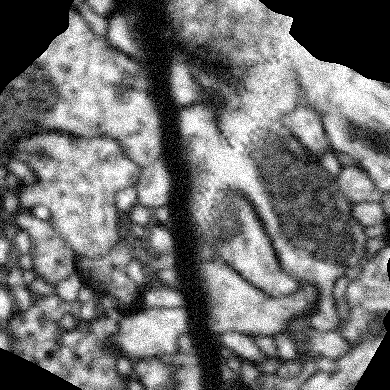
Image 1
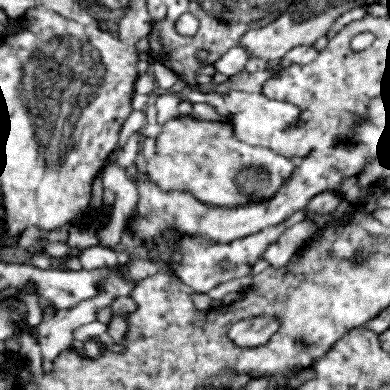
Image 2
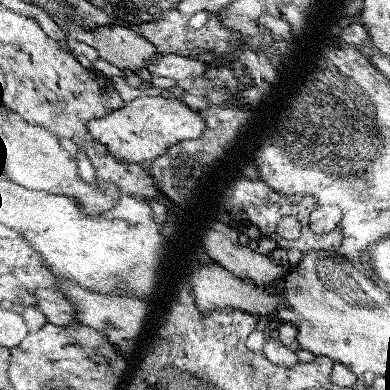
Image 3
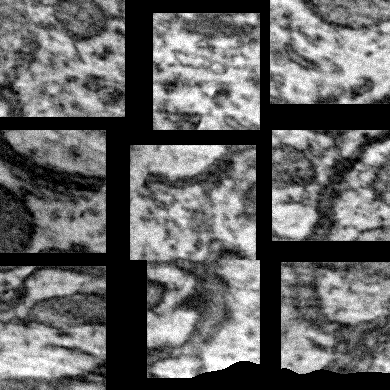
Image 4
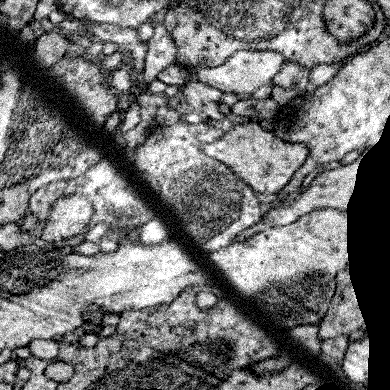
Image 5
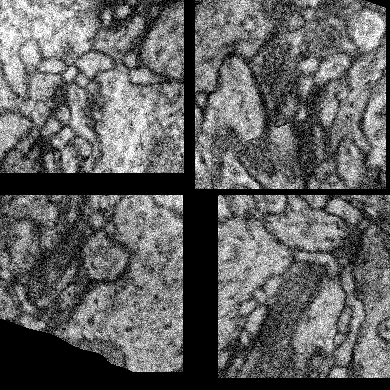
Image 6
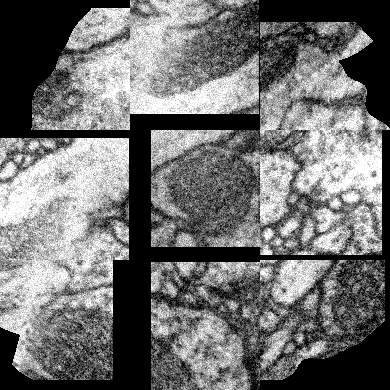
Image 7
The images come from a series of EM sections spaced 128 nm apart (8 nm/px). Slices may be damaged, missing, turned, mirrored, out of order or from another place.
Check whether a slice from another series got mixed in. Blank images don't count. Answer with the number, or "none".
4

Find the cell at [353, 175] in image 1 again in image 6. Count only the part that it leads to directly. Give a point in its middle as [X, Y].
[330, 68]

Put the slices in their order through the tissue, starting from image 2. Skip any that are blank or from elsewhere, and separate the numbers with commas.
2, 3, 5, 7, 1, 6

